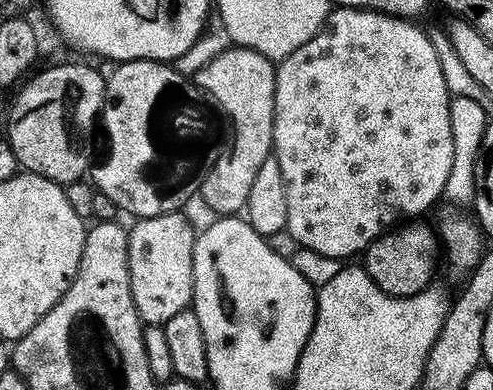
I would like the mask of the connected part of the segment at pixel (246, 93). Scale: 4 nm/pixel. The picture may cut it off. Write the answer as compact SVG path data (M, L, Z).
M232 45L209 64L205 64L196 72L193 81L200 90L203 90L214 101L216 107L224 115L231 117L235 125L235 143L231 146L231 154L220 153L211 165L211 171L203 177L201 199L214 213L219 216L235 216L246 207L249 200L249 188L253 185L261 164L273 154L273 120L275 119L275 72L277 66L270 58L261 56L261 52L253 52L244 46Z

